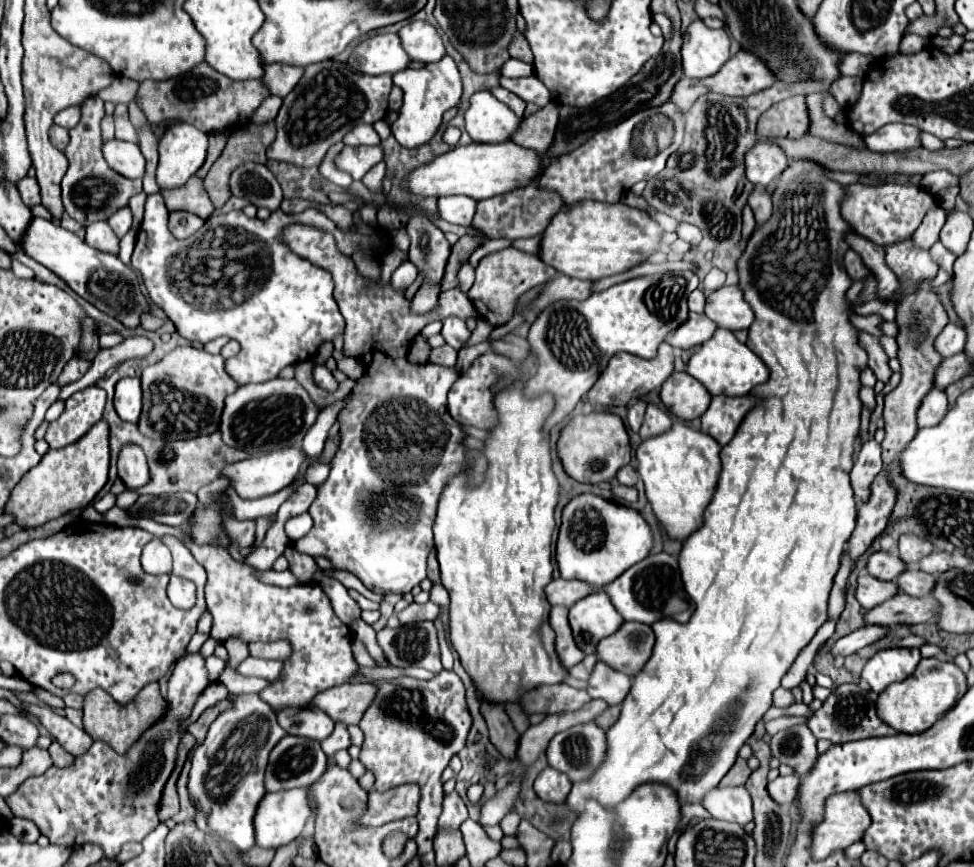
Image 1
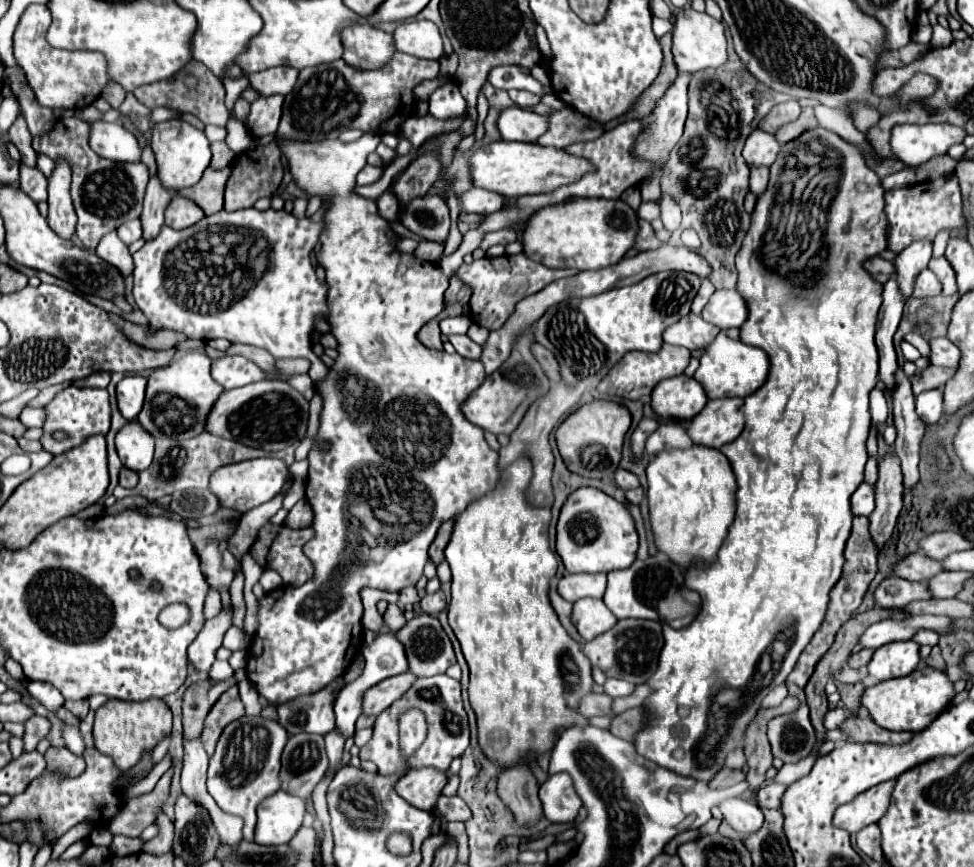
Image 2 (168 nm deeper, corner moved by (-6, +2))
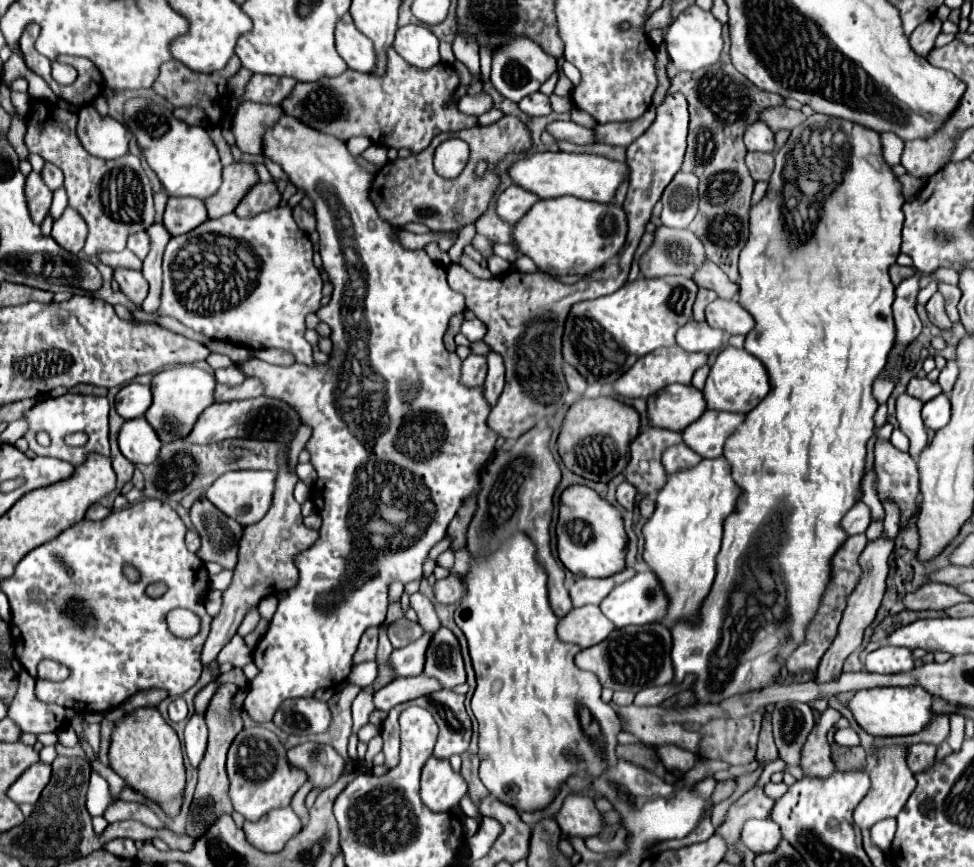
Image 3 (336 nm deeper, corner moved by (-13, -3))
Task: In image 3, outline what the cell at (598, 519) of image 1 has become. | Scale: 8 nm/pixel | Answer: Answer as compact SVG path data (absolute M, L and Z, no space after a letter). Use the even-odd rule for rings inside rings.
M570 486L560 494L556 538L560 562L576 576L606 578L626 568L624 556L628 536L624 532L622 516L610 502L600 498L588 486Z

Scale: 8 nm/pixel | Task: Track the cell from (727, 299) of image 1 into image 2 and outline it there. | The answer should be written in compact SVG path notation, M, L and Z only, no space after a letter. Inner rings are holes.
M735 289L715 291L703 309L703 317L723 331L731 327L741 327L747 321L747 315L747 303Z

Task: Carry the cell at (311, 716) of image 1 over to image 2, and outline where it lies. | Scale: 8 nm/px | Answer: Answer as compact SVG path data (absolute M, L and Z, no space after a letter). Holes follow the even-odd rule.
M341 679L319 693L297 697L289 703L283 703L277 707L279 723L287 729L289 735L307 731L307 733L319 733L325 735L335 729L335 713L333 713L333 693L331 689L339 687Z

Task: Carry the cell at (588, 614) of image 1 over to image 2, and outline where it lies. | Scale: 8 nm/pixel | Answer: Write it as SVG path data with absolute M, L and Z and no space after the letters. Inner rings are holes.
M579 599L573 605L573 625L585 641L607 633L617 623L617 617L609 611L603 599Z

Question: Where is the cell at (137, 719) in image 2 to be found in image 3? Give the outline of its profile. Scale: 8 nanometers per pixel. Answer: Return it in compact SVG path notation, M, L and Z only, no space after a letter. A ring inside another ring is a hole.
M138 708L130 712L124 720L116 722L108 756L110 756L110 768L132 790L156 802L166 816L174 818L180 814L186 788L186 770L182 762L180 740L172 730L172 726L160 716L156 708Z

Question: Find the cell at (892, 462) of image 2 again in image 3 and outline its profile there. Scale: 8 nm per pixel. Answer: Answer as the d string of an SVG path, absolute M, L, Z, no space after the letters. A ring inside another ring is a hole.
M878 538L874 542L870 542L864 552L860 554L860 568L862 568L862 576L856 584L856 588L852 590L852 594L848 596L848 606L844 610L844 618L840 622L840 628L838 628L838 636L834 638L834 644L824 652L820 664L818 664L818 670L816 670L816 676L814 680L818 684L822 682L832 682L838 678L838 674L842 672L842 664L844 660L848 658L848 654L852 654L854 650L860 648L862 644L862 636L864 636L864 630L872 624L874 616L876 616L876 610L880 608L880 602L882 602L882 596L884 596L884 590L886 590L886 576L888 576L888 556L894 548L894 542L886 540L886 538Z

